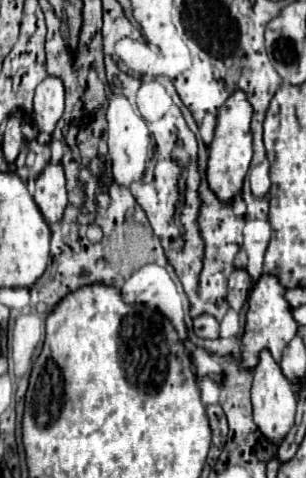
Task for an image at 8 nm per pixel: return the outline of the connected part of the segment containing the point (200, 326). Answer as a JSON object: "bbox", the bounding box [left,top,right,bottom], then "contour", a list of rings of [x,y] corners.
{"bbox":[193,315,219,339],"contour":[[[199,315],[193,319],[193,331],[197,337],[217,339],[219,337],[219,321],[213,315]]]}

